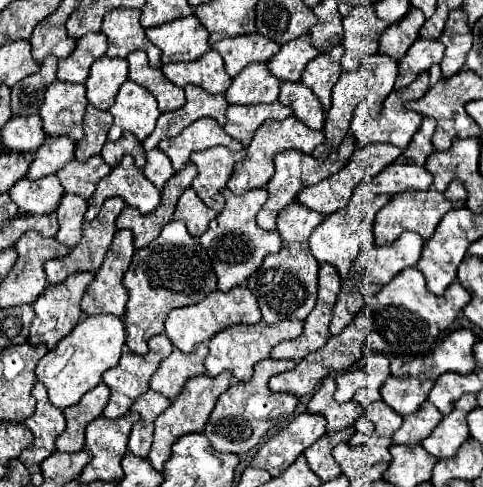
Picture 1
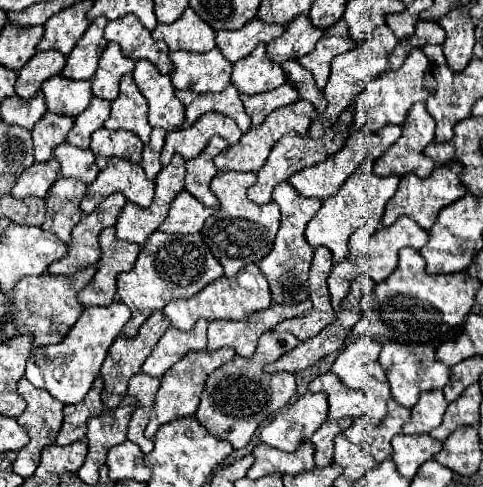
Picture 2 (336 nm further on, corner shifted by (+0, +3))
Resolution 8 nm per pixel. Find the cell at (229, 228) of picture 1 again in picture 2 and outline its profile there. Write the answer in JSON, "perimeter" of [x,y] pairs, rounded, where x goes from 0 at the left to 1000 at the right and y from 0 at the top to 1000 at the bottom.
{"perimeter":[[[451,353],[435,378],[435,390],[439,398],[451,407],[455,415],[455,431],[443,435],[443,444],[435,444],[418,468],[418,493],[431,501],[431,509],[439,513],[439,522],[451,530],[451,538],[460,542],[464,550],[464,567],[484,567],[505,542],[534,542],[559,513],[563,513],[563,501],[567,501],[567,485],[580,468],[580,427],[571,415],[555,415],[547,423],[538,419],[526,419],[513,402],[509,402],[509,390],[530,374],[530,357],[505,357],[505,353]]]}

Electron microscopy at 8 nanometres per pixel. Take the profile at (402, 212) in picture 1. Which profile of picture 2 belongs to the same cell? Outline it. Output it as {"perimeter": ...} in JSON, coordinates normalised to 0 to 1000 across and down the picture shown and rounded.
{"perimeter":[[[919,337],[919,341],[907,341],[899,345],[894,361],[886,366],[865,366],[865,361],[832,361],[828,366],[828,378],[824,378],[824,390],[820,398],[803,411],[799,419],[799,431],[795,431],[795,448],[791,448],[791,460],[795,464],[807,464],[812,456],[820,456],[820,448],[828,444],[849,444],[865,464],[874,464],[878,472],[890,472],[890,464],[899,460],[907,435],[944,415],[948,407],[957,407],[965,398],[965,386],[961,378],[952,374],[948,366],[948,353],[957,349],[957,337]]]}

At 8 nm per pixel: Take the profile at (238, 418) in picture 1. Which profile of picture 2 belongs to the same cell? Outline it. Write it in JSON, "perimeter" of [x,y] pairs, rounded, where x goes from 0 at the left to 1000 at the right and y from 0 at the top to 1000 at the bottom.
{"perimeter":[[[559,678],[559,682],[547,682],[538,690],[526,731],[518,731],[518,735],[484,731],[472,747],[443,760],[427,780],[414,834],[410,834],[406,850],[402,850],[414,862],[414,871],[435,891],[472,903],[484,916],[484,924],[505,920],[518,908],[530,879],[555,854],[584,842],[596,830],[596,821],[613,809],[609,768],[600,768],[600,764],[551,768],[547,764],[551,747],[576,739],[584,727],[613,715],[613,706],[617,706],[617,698],[600,682]]]}

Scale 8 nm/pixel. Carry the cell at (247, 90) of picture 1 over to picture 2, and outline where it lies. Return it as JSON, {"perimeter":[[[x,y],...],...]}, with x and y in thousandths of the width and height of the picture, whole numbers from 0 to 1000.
{"perimeter":[[[534,90],[526,107],[489,127],[480,144],[480,172],[501,193],[538,193],[547,185],[576,181],[588,168],[588,144],[580,131],[555,123],[547,90]]]}

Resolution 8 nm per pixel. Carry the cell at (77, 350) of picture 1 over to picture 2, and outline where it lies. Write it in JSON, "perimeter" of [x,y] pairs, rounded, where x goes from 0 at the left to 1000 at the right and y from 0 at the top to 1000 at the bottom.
{"perimeter":[[[236,616],[228,628],[174,632],[161,661],[149,669],[149,678],[141,682],[141,690],[128,702],[108,706],[108,710],[70,715],[62,723],[50,772],[75,797],[104,805],[128,830],[166,825],[182,809],[190,784],[199,780],[228,706],[244,694],[244,686],[253,682],[257,665],[265,657],[269,657],[269,637],[261,624],[253,624],[244,616]]]}

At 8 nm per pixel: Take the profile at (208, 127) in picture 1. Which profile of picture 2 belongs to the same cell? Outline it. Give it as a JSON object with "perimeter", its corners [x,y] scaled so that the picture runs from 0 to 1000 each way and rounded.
{"perimeter":[[[422,234],[398,263],[348,271],[335,308],[335,341],[356,329],[356,316],[377,316],[385,329],[406,324],[443,275],[460,279],[472,296],[489,296],[501,279],[501,267],[464,234]]]}

